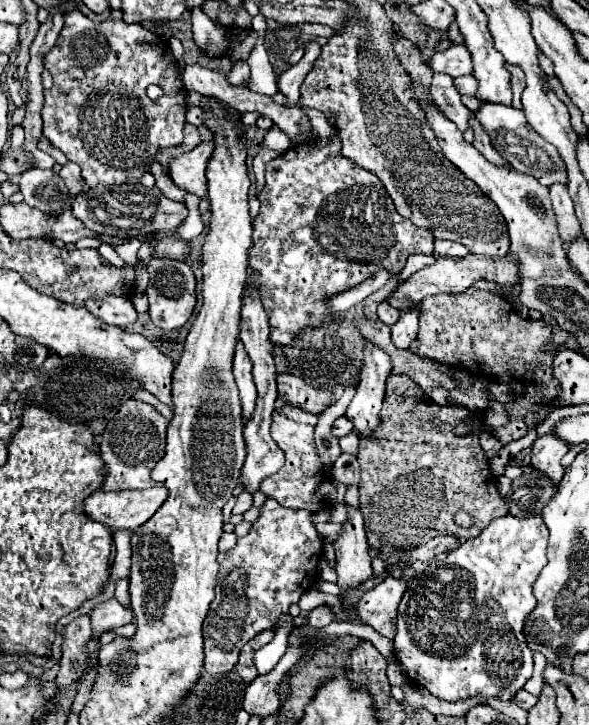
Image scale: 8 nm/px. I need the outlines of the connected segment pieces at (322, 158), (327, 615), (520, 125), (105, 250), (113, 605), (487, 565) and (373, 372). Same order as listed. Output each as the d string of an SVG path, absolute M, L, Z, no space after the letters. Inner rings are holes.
M335 133L325 139L313 137L309 143L295 145L267 163L267 185L259 193L261 213L253 225L249 265L259 273L259 295L265 299L263 307L269 315L271 341L277 345L291 345L301 329L319 327L329 321L325 299L331 295L363 283L381 269L399 275L407 257L413 253L433 255L433 233L403 219L395 211L383 183L373 173L345 159L339 151L341 141Z
M319 605L313 611L309 611L307 621L309 621L311 627L325 627L325 625L329 625L333 621L333 613L331 613L331 609L327 605Z
M483 103L481 109L475 113L475 117L481 121L485 131L491 135L493 145L501 157L519 173L535 177L543 187L551 187L555 183L567 185L567 169L565 163L561 163L561 157L553 145L537 137L533 129L529 129L529 123L525 121L525 113L521 109L505 107L505 105L493 105L493 103Z
M102 243L101 250L98 250L98 252L113 266L117 268L124 267L125 262L117 255L116 251L110 245Z
M109 599L101 605L97 605L91 611L91 629L93 629L93 637L99 637L107 631L115 631L127 623L131 623L133 613L129 609L125 609L121 603L117 603L117 599Z
M503 515L503 517L497 517L479 537L475 539L469 539L469 541L463 541L459 545L459 549L455 549L453 553L447 555L445 559L445 567L443 567L443 561L429 561L429 565L425 567L425 571L415 577L401 603L399 603L399 617L397 617L397 637L395 637L395 655L399 659L399 663L403 665L405 673L409 675L409 679L417 685L417 687L425 687L431 691L431 695L443 699L443 701L461 701L461 699L467 699L467 697L477 697L477 695L483 695L483 697L497 697L497 699L503 699L503 701L511 701L519 689L523 689L525 681L531 677L533 673L533 651L527 647L527 641L525 641L525 635L523 635L523 623L527 619L527 615L535 609L537 601L535 601L535 595L533 595L533 583L539 575L539 571L545 567L547 563L547 541L549 539L549 531L547 531L547 525L543 523L541 515L531 515L531 517L513 517L513 515Z
M365 339L361 381L345 413L345 417L353 421L359 435L379 425L379 411L385 399L385 379L391 373L391 367L393 365L391 365L389 355L383 349L379 349L375 343L371 343L369 339Z

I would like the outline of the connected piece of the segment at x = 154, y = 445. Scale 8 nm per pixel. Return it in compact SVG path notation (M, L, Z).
M129 399L117 415L107 423L101 435L101 459L107 465L107 477L101 489L121 491L121 489L149 489L155 487L151 479L151 469L165 453L165 433L167 419L143 401Z

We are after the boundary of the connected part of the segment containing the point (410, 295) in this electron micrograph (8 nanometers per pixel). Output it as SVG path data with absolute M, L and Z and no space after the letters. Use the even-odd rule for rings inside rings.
M467 255L463 259L447 259L447 257L437 257L435 265L425 267L421 271L417 271L415 275L411 275L405 283L399 285L399 289L389 297L389 303L395 309L409 309L415 307L423 297L427 295L435 295L435 293L449 293L449 295L457 295L463 293L463 289L473 287L477 281L493 281L499 285L517 285L519 281L519 265L517 261L513 261L513 257L505 255L505 257L477 257L477 255Z

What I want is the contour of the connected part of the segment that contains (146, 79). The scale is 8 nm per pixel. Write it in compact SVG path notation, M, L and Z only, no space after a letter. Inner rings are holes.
M81 11L65 13L65 27L59 33L57 45L45 55L45 67L53 75L53 87L45 91L45 105L41 109L43 135L69 161L81 167L89 187L137 183L149 171L157 151L183 141L185 89L181 77L175 73L169 43L139 23L125 23L121 11L111 11L103 23L91 21ZM151 83L159 85L165 95L151 101L145 93Z

